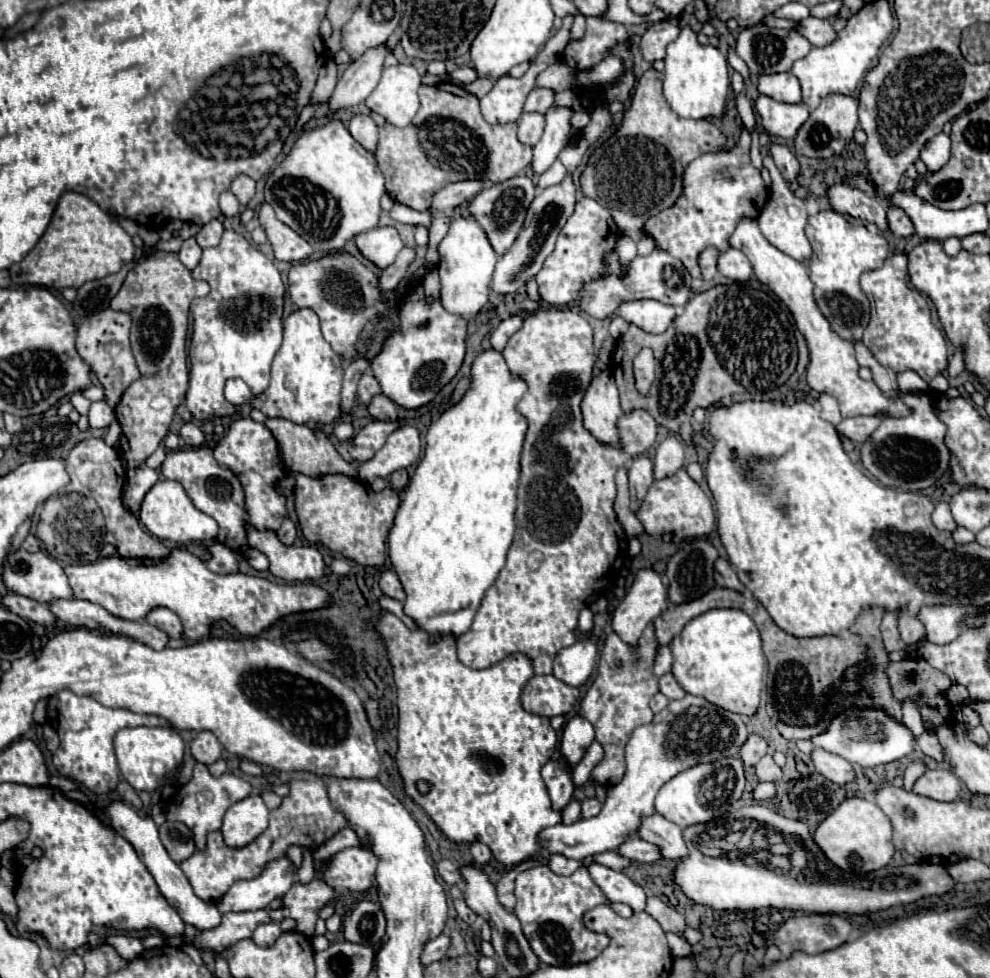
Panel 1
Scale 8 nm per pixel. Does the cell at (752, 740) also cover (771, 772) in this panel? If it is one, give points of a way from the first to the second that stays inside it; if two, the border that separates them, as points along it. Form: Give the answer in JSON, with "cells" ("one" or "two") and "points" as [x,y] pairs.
{"cells":"two","points":[[752,768],[759,762],[759,759],[763,758],[763,755],[766,755],[768,752],[771,752]]}

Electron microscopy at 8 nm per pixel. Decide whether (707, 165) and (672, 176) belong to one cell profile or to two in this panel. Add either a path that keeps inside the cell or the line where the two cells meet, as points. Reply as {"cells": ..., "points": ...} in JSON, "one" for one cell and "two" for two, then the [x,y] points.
{"cells":"two","points":[[659,214],[661,211],[673,207],[676,200],[683,194],[683,175],[689,163],[707,153],[720,153],[726,150]]}

